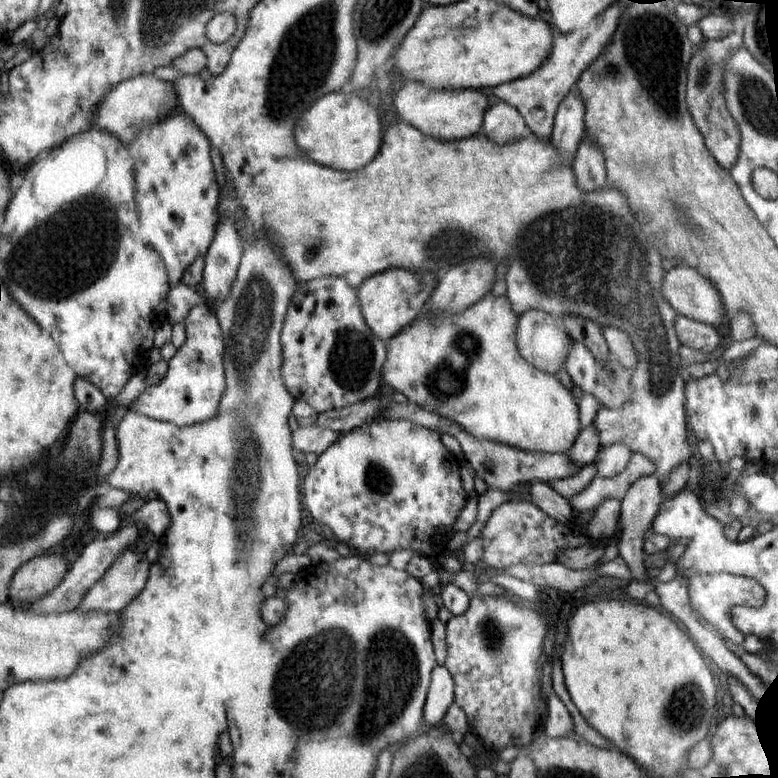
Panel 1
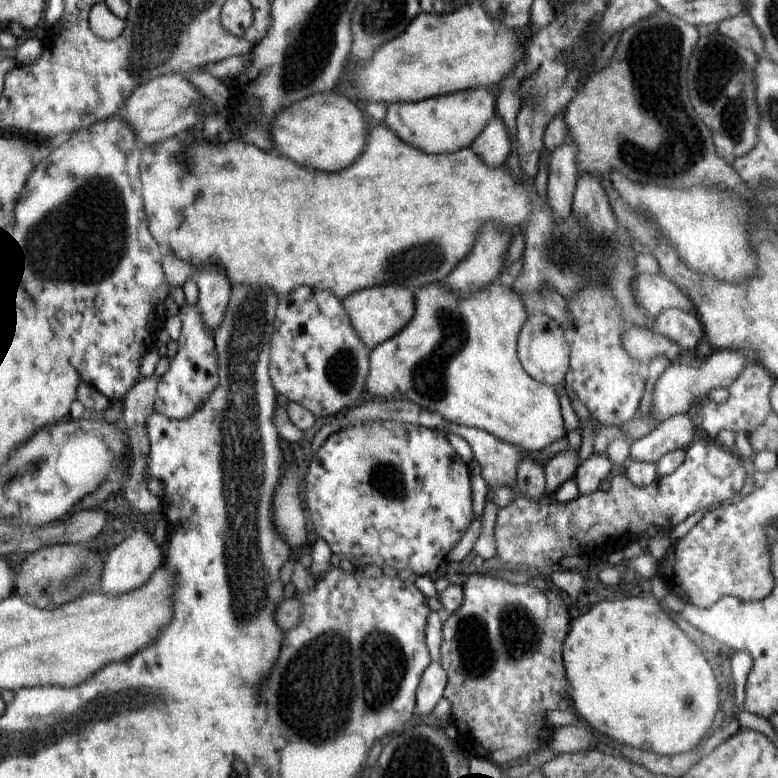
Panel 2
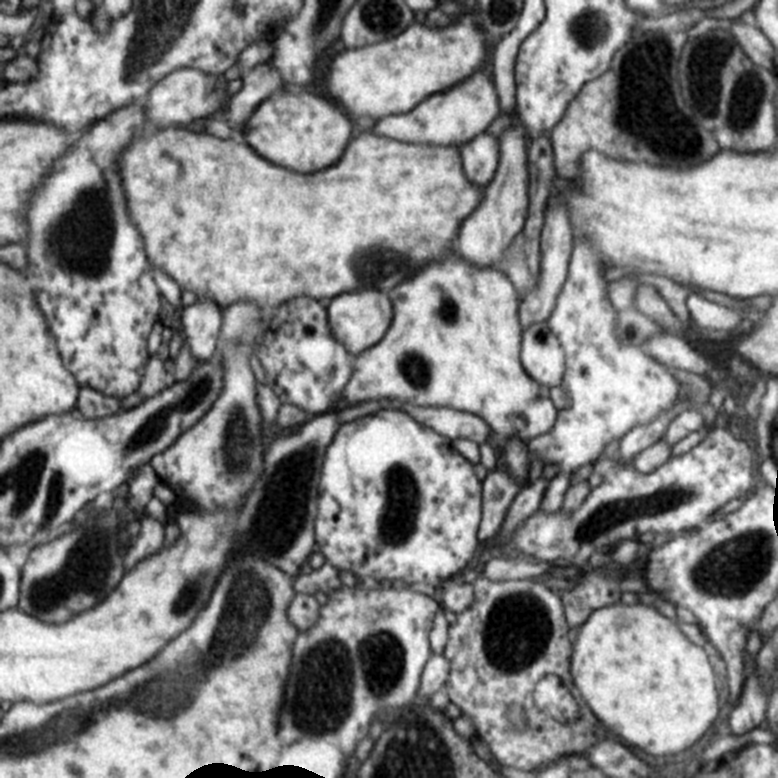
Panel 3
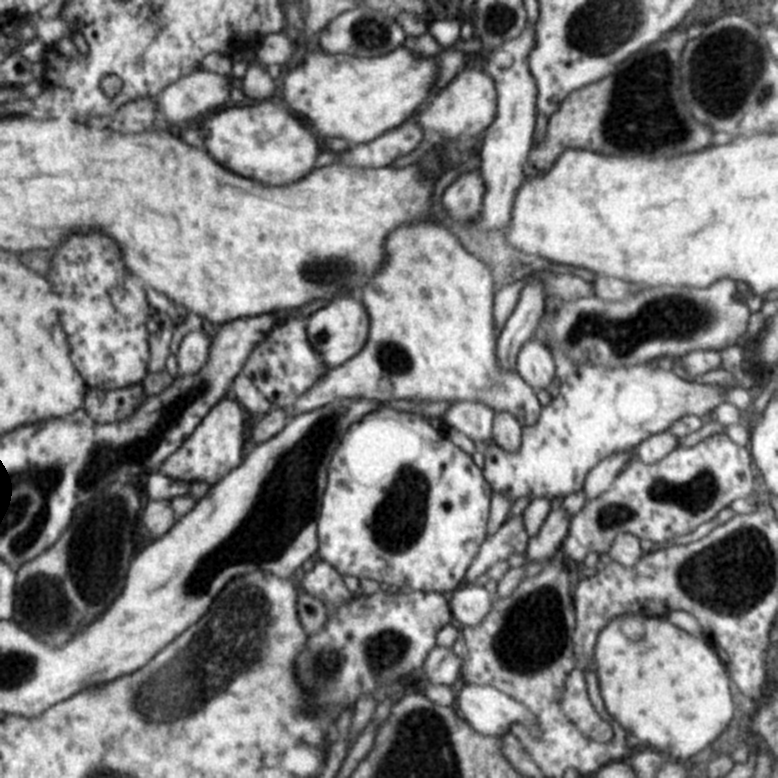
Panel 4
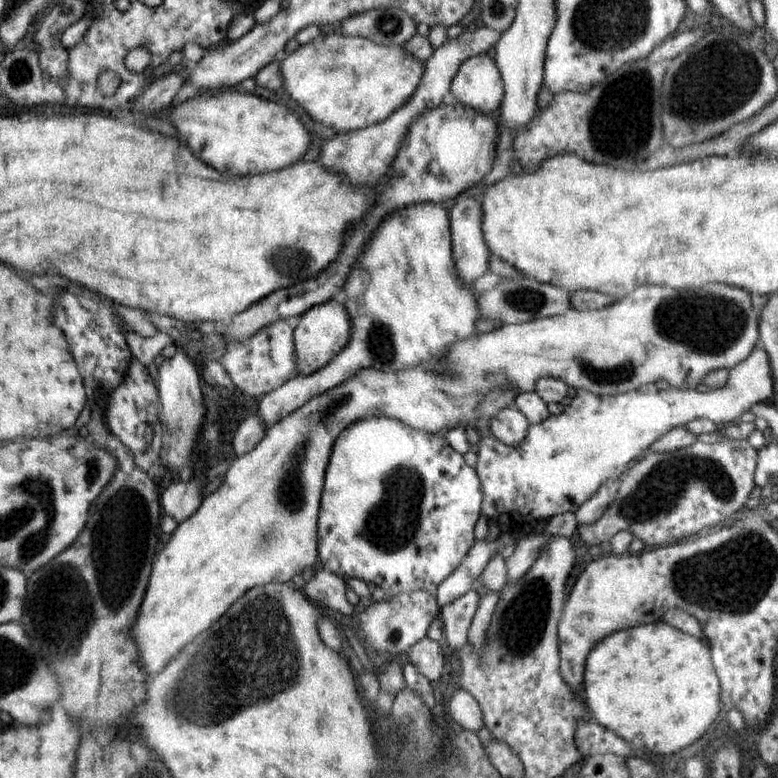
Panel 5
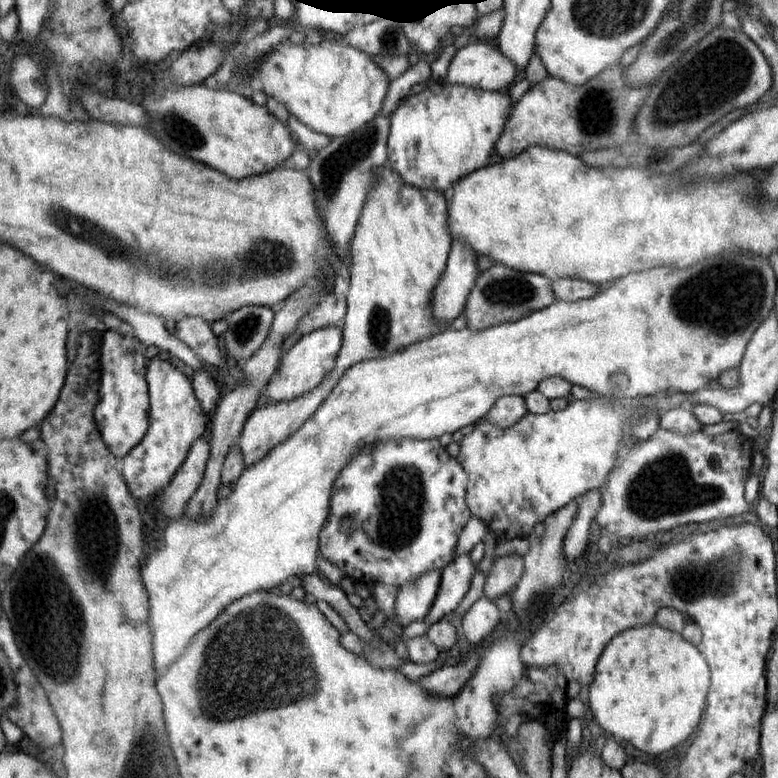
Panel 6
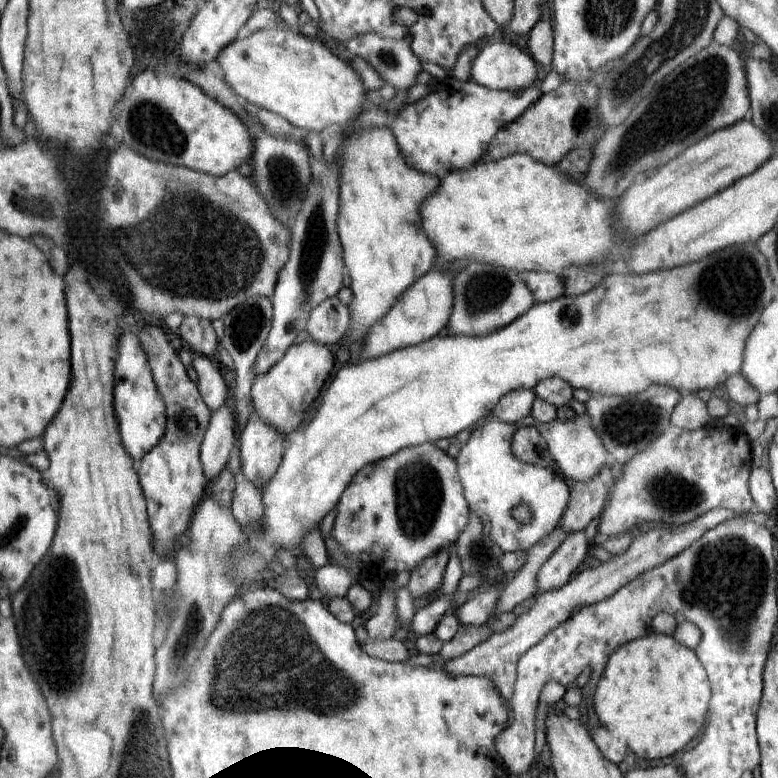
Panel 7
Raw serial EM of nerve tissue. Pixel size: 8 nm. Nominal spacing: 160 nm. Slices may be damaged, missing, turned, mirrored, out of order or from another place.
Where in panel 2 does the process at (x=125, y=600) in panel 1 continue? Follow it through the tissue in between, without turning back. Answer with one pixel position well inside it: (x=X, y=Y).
(x=128, y=565)

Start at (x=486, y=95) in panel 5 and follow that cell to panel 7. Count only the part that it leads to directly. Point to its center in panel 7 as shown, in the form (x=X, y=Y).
(x=501, y=66)

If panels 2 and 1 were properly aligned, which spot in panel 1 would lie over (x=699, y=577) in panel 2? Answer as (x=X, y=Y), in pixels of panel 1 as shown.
(x=700, y=581)

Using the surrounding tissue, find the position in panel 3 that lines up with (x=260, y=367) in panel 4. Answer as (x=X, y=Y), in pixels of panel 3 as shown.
(x=262, y=364)

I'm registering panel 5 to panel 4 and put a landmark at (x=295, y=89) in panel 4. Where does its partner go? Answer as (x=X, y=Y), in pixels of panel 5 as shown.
(x=310, y=72)

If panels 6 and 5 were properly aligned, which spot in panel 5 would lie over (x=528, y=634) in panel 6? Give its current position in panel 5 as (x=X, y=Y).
(x=520, y=640)

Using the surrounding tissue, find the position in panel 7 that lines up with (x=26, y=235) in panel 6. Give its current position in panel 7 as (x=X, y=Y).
(x=23, y=231)

